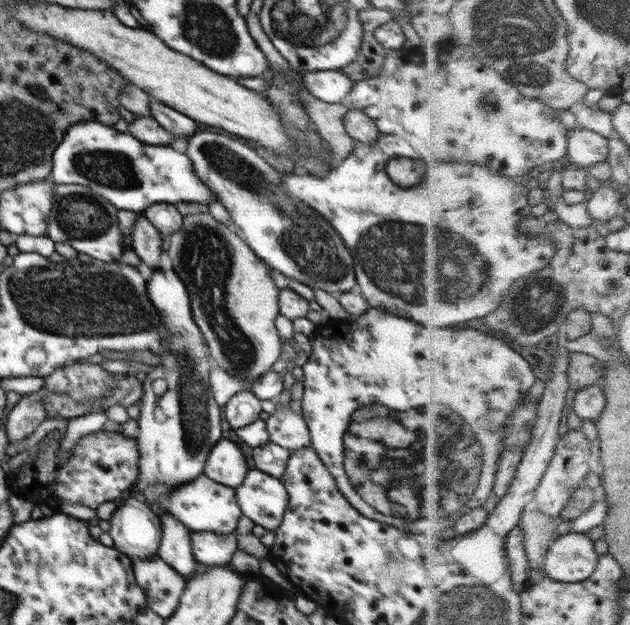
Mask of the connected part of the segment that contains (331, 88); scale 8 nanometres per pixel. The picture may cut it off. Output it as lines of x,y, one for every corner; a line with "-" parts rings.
315,70
306,71
301,74
307,91
327,103
342,103
347,93
351,92
353,79
340,70

